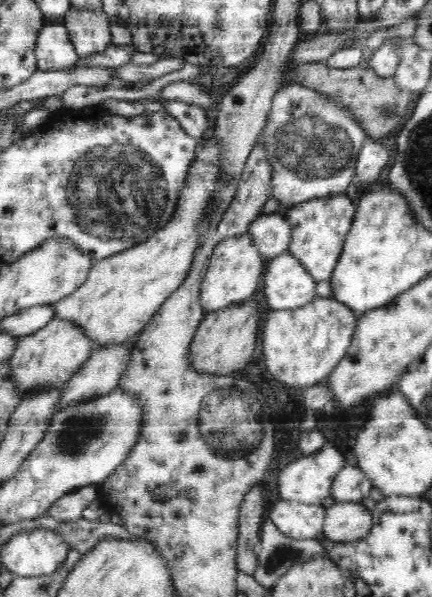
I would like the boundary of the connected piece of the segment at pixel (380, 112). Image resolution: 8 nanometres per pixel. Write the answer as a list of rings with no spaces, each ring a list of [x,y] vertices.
[[[323,62],[299,63],[286,69],[283,84],[300,84],[320,92],[328,100],[334,100],[338,107],[350,111],[350,116],[358,120],[368,140],[382,139],[390,131],[394,131],[402,123],[412,101],[410,92],[396,86],[394,75],[380,77],[366,63],[351,68],[331,68]]]

